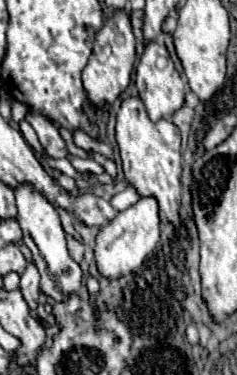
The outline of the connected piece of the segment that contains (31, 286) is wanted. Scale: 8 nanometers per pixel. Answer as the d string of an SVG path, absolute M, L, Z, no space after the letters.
M28 262L26 272L20 278L20 292L32 310L36 310L38 306L38 284L40 284L40 274L34 263Z

